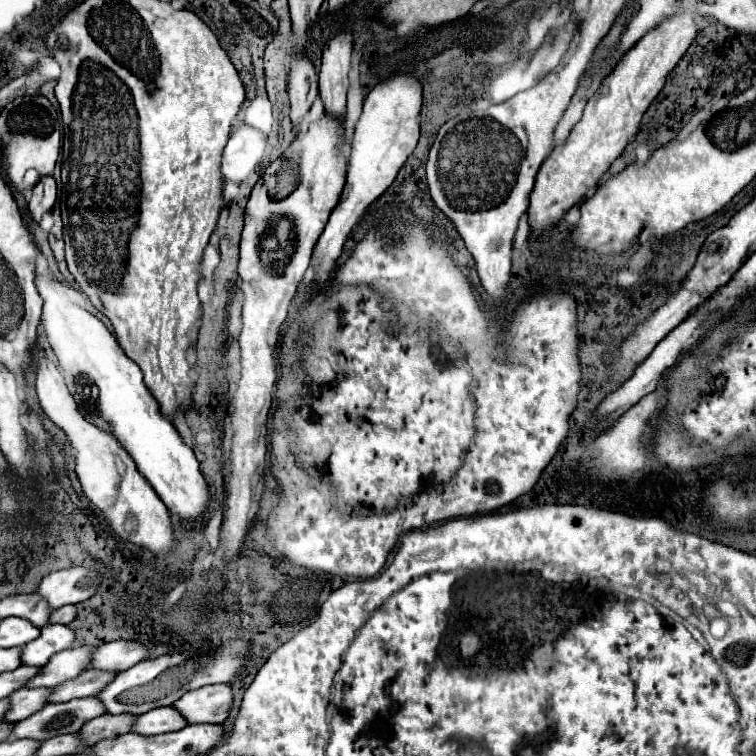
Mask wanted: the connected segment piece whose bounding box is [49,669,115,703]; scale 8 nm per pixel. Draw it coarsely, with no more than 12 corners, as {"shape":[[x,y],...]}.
{"shape":[[83,671],[51,689],[49,703],[91,697],[113,673]]}

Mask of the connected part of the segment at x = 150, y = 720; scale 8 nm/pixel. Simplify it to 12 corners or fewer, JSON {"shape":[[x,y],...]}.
{"shape":[[173,707],[135,717],[133,733],[159,735],[187,725]]}

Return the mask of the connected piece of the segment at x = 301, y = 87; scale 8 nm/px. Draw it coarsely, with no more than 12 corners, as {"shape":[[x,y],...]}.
{"shape":[[297,53],[289,79],[291,123],[299,127],[319,95],[317,71]]}

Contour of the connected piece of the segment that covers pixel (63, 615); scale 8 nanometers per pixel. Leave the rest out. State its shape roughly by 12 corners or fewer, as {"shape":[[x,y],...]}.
{"shape":[[75,607],[51,611],[47,625],[67,625],[75,619]]}

